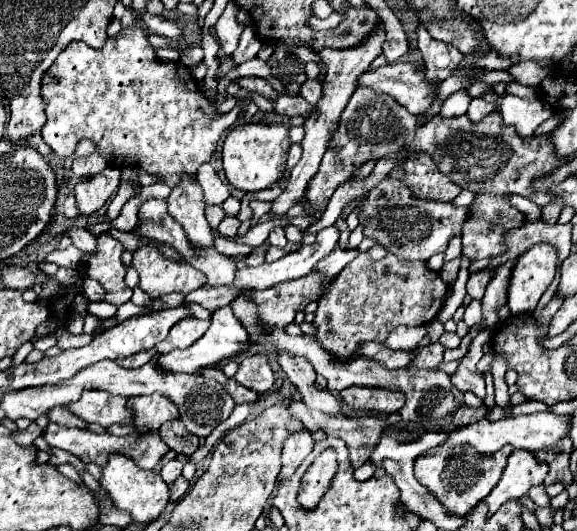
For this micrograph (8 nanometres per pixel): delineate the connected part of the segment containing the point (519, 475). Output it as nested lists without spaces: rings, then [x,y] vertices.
[[[516,449],[508,459],[508,467],[502,479],[492,489],[488,499],[484,499],[488,505],[488,513],[490,515],[496,513],[498,507],[510,499],[524,497],[530,491],[530,487],[540,485],[544,481],[546,473],[548,473],[548,465],[538,463],[530,451]]]

